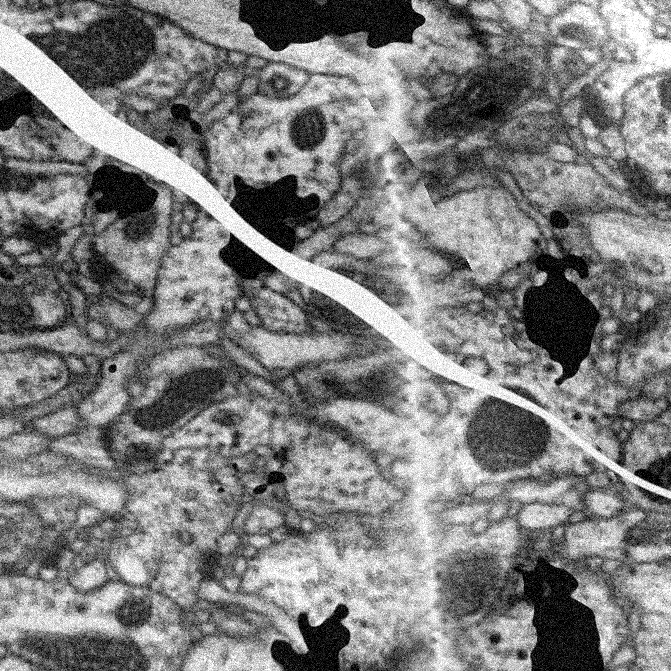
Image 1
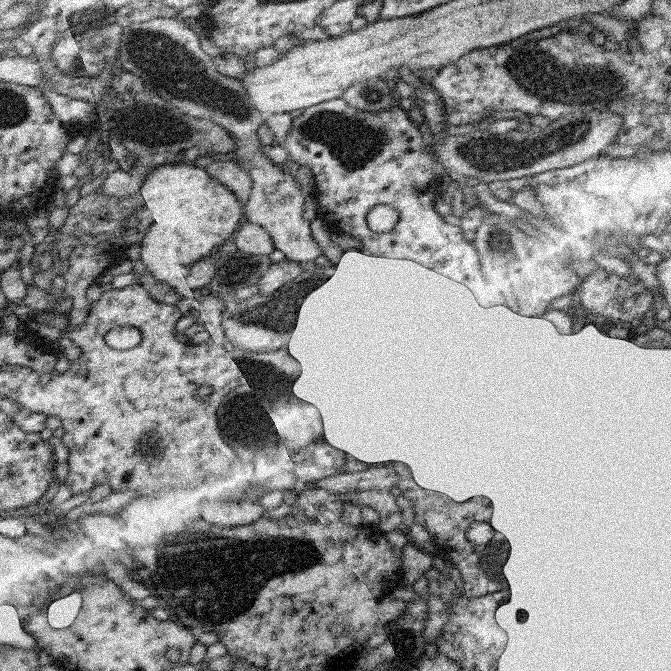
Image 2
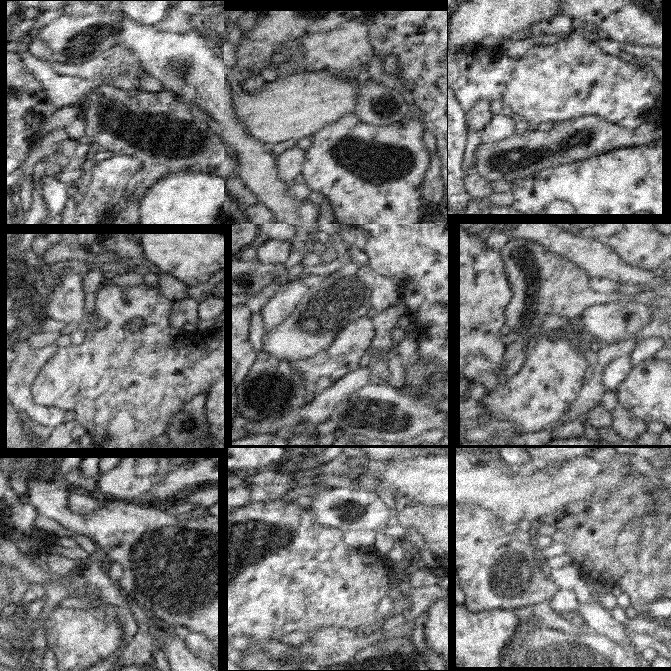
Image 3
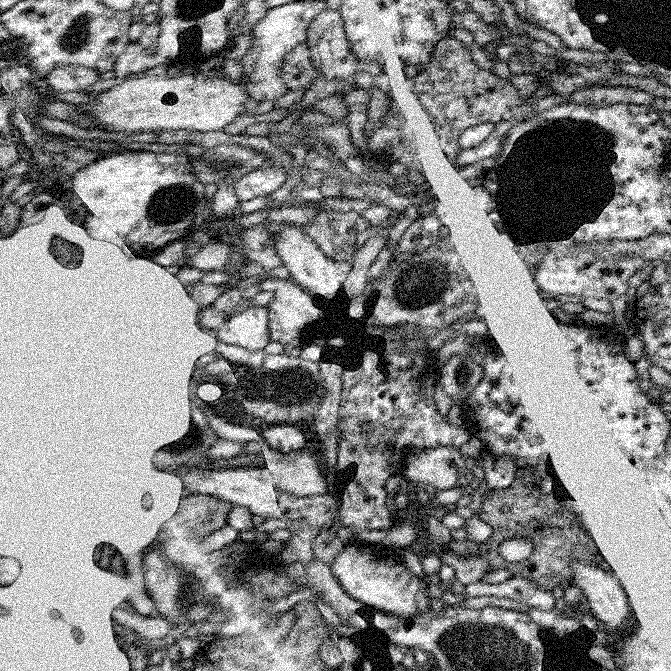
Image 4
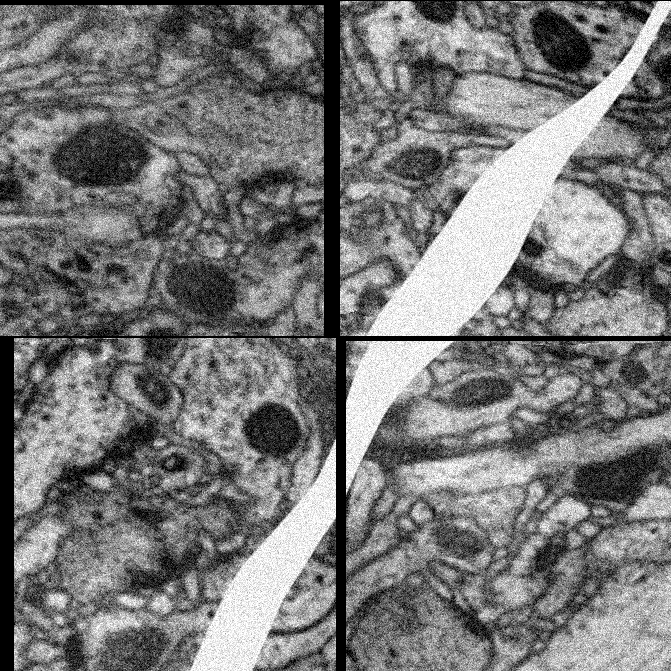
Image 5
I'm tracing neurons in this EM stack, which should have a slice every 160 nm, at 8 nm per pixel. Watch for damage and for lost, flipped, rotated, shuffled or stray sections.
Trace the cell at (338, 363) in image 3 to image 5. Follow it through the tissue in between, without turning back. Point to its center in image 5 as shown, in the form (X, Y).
(359, 302)

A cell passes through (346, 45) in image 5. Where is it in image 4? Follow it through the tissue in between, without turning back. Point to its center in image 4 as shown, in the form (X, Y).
(298, 71)

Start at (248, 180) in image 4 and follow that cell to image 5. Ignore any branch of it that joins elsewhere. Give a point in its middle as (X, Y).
(358, 191)

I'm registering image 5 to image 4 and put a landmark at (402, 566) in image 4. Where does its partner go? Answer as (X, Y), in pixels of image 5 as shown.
(216, 565)

